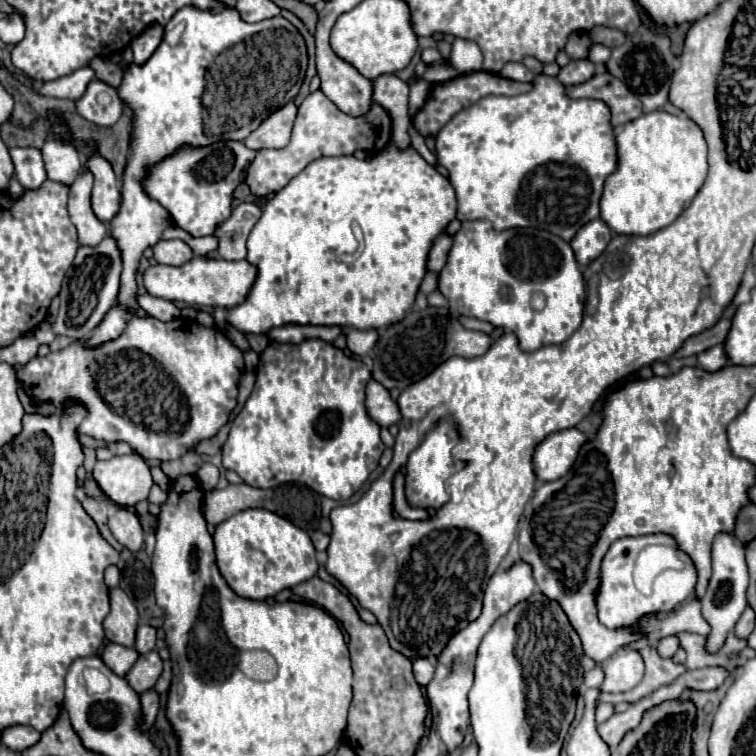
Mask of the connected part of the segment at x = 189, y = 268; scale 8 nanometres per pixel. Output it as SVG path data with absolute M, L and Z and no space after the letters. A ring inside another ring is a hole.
M193 257L181 267L169 265L151 265L143 271L143 285L151 297L179 301L197 307L235 307L237 303L245 301L253 279L257 277L257 269L249 261L225 261L215 257Z

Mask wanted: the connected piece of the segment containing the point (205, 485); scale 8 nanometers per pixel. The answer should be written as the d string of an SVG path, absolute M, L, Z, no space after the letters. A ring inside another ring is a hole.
M204 463L196 473L196 477L201 489L209 491L216 487L220 472L216 466L210 463Z

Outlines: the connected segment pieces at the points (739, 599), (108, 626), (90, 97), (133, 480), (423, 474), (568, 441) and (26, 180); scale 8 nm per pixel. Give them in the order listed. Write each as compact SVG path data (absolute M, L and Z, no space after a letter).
M719 533L713 543L713 575L709 579L709 587L705 597L701 599L703 619L709 623L711 631L705 637L705 651L715 655L723 649L727 635L735 629L737 619L747 607L747 587L749 587L749 573L745 563L745 549L743 545L729 533Z
M121 587L111 589L109 597L111 597L111 611L103 621L105 637L111 643L133 647L135 631L137 631L137 623L139 623L137 607L133 605L133 601L127 597L127 593Z
M93 79L85 93L75 99L75 111L97 125L115 125L123 109L125 103L117 95L117 89L99 79Z
M137 453L97 461L93 465L93 479L101 491L121 507L133 507L145 501L153 485L151 471Z
M441 421L437 427L433 427L425 435L423 443L409 455L407 477L405 477L405 495L407 495L409 505L423 507L423 509L429 509L429 507L439 509L441 505L449 501L449 495L445 491L445 481L451 477L451 473L455 473L459 467L465 465L451 455L451 449L457 443L459 443L457 427L451 421Z
M565 429L551 433L539 447L535 449L535 473L541 481L553 481L565 475L575 459L581 445L587 443L587 437L579 429Z
M11 147L11 159L15 163L15 177L25 189L37 189L47 181L41 151L33 147Z

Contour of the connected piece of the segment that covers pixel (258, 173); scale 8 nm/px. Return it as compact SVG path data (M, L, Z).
M321 91L311 93L299 107L291 141L285 149L261 149L247 173L247 185L257 197L267 197L283 189L297 173L301 173L311 161L319 157L353 155L355 151L381 151L391 139L391 119L381 105L373 105L367 115L345 115L333 101Z

